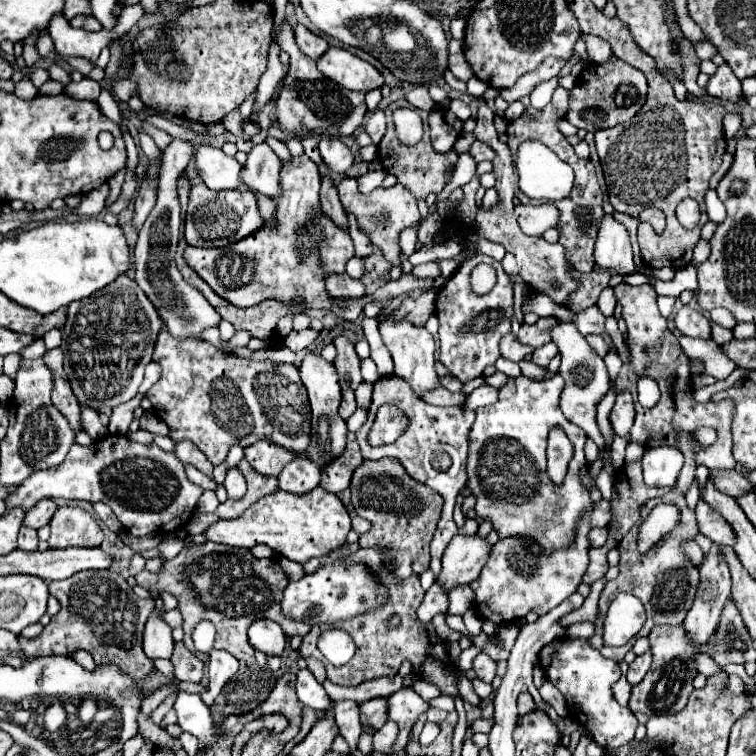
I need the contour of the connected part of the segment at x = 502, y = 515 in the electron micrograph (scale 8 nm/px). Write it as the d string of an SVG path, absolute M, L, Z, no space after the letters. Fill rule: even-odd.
M553 375L545 381L531 381L529 377L511 377L507 383L499 389L499 401L489 407L477 409L477 419L469 431L469 463L467 463L467 475L469 475L469 489L477 497L475 511L483 519L491 519L493 529L499 531L499 537L511 537L511 535L529 535L535 541L539 541L541 547L545 547L547 553L551 553L557 547L569 545L569 541L575 537L577 521L583 515L585 509L591 507L589 491L583 489L579 481L579 469L585 465L585 453L583 445L587 435L577 425L571 425L567 417L563 417L563 411L559 409L559 395L563 391L563 377ZM551 427L563 427L567 437L571 439L575 447L575 455L569 463L567 477L561 485L551 483L551 479L545 475L545 447L547 447L547 433Z

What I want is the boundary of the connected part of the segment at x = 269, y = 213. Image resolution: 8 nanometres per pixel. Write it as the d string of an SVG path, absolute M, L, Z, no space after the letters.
M255 193L255 195L257 195L259 211L261 211L261 215L263 215L265 223L273 225L273 223L275 223L275 201L273 201L273 199L269 199L269 197L265 197L265 195L261 195L261 193Z

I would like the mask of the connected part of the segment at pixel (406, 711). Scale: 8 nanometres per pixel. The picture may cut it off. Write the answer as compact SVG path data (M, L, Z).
M411 687L399 689L387 697L387 717L399 725L399 741L395 741L395 753L403 753L411 727L427 709L429 705Z

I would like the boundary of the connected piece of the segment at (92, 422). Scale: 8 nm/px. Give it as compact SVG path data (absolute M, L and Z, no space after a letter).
M83 407L83 429L97 441L99 437L105 437L107 435L107 427L103 427L101 425L101 421L99 421L99 415L97 415L97 411L95 409L91 409L91 407Z

